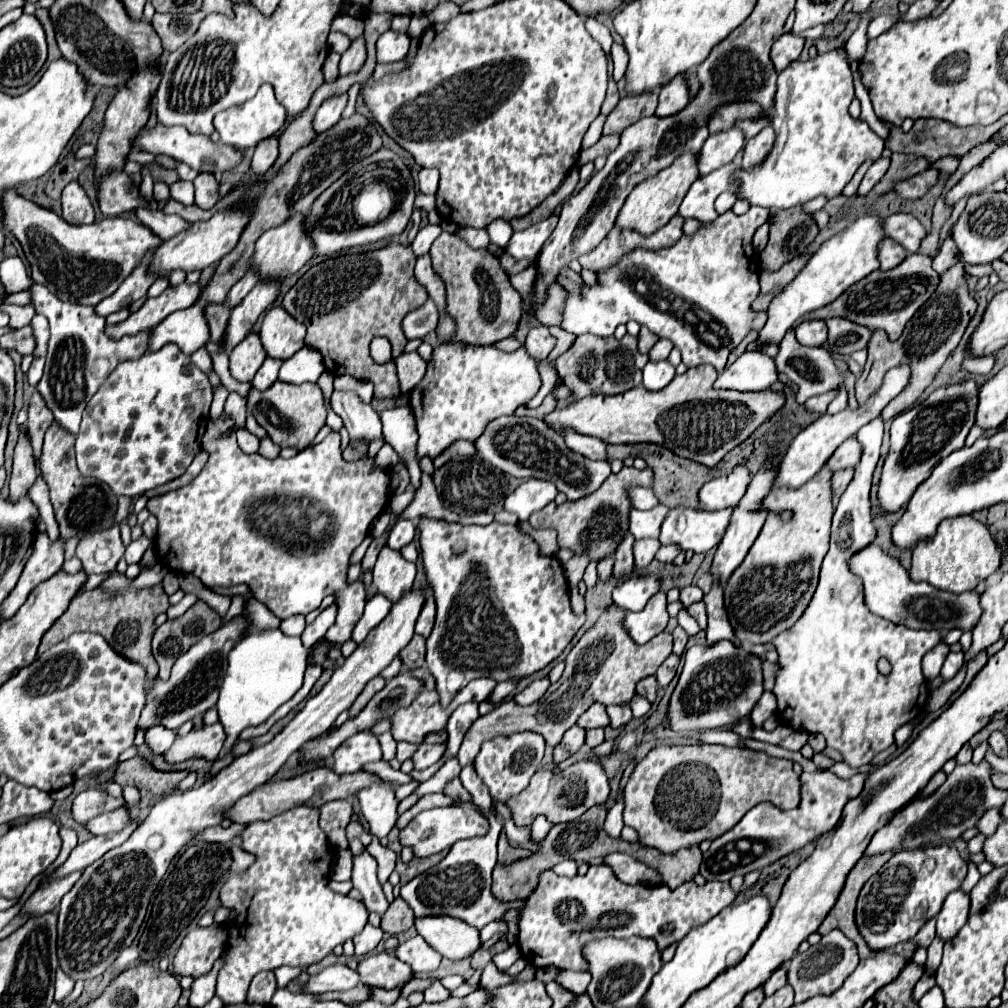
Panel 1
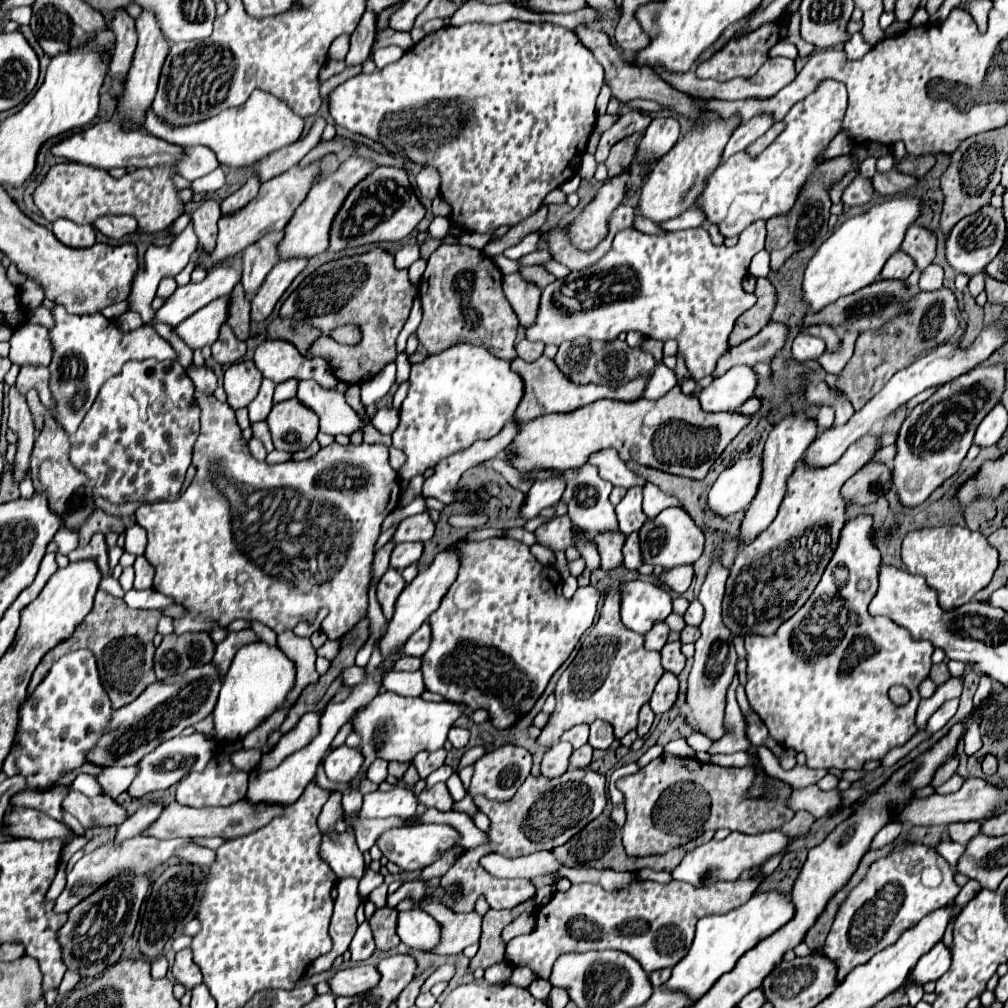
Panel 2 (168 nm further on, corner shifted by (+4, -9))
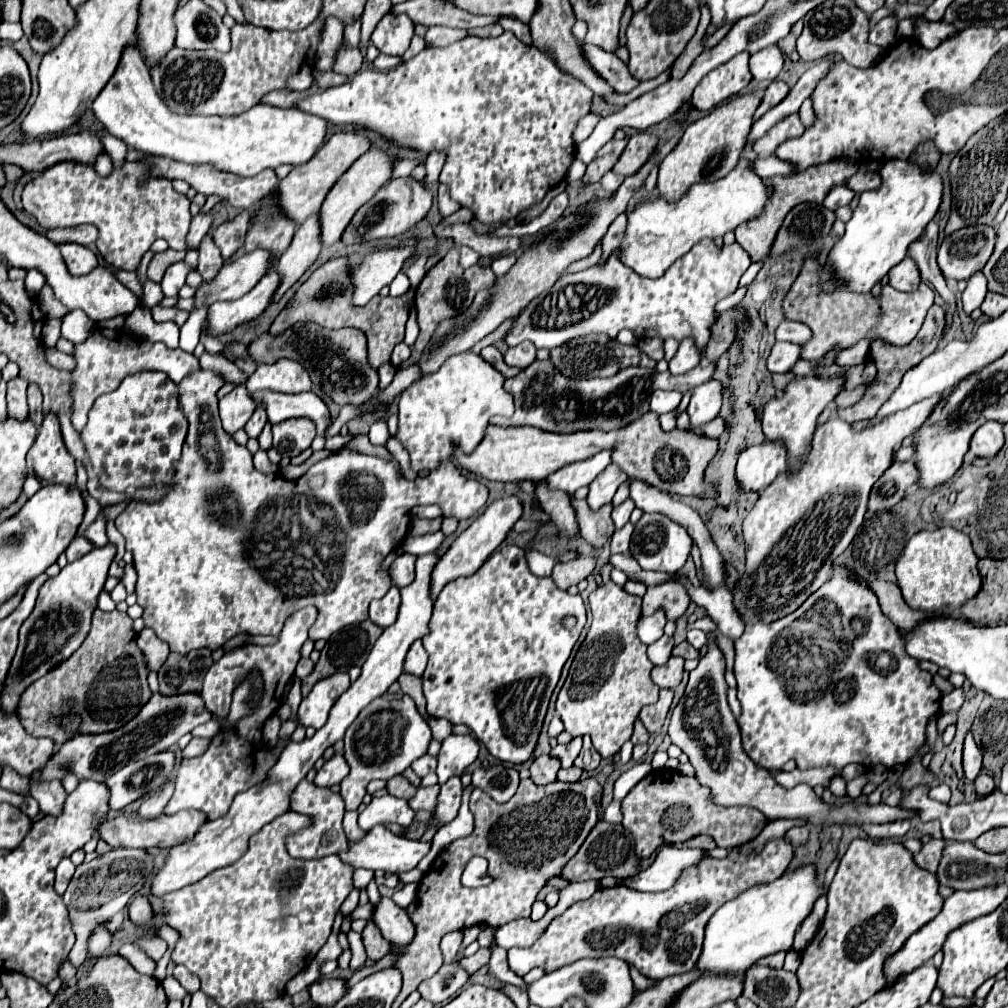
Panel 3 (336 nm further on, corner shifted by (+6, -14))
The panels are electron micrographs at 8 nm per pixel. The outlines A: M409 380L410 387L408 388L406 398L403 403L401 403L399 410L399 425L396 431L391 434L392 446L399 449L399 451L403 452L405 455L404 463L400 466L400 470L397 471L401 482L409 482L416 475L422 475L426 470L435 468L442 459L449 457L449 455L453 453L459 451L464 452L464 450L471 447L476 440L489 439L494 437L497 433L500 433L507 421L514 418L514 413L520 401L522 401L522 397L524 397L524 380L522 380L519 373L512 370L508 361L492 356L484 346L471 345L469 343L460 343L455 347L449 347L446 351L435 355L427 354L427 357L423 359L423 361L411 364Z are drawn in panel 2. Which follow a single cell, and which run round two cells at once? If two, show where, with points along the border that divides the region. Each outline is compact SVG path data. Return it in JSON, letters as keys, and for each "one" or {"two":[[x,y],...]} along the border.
{"A":"one"}

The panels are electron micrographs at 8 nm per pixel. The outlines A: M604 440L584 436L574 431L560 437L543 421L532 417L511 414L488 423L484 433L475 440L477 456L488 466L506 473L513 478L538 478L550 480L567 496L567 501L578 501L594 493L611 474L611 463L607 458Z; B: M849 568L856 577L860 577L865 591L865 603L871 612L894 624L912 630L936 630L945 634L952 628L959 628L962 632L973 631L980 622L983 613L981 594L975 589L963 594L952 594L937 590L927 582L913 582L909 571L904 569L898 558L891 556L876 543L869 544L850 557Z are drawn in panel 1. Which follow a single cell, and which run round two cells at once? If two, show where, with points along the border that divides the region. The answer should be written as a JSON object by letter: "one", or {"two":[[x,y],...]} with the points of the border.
{"A":{"two":[[563,437],[563,441],[573,451],[590,459],[605,459],[609,461]]},"B":"one"}

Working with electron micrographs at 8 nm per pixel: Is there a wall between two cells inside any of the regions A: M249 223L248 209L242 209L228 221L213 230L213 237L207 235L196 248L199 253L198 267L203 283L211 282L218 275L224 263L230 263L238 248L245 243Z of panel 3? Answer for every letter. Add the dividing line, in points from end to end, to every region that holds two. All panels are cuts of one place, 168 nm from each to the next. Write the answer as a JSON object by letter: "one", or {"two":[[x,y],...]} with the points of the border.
{"A":{"two":[[213,237],[213,244],[219,250],[225,262]]}}

